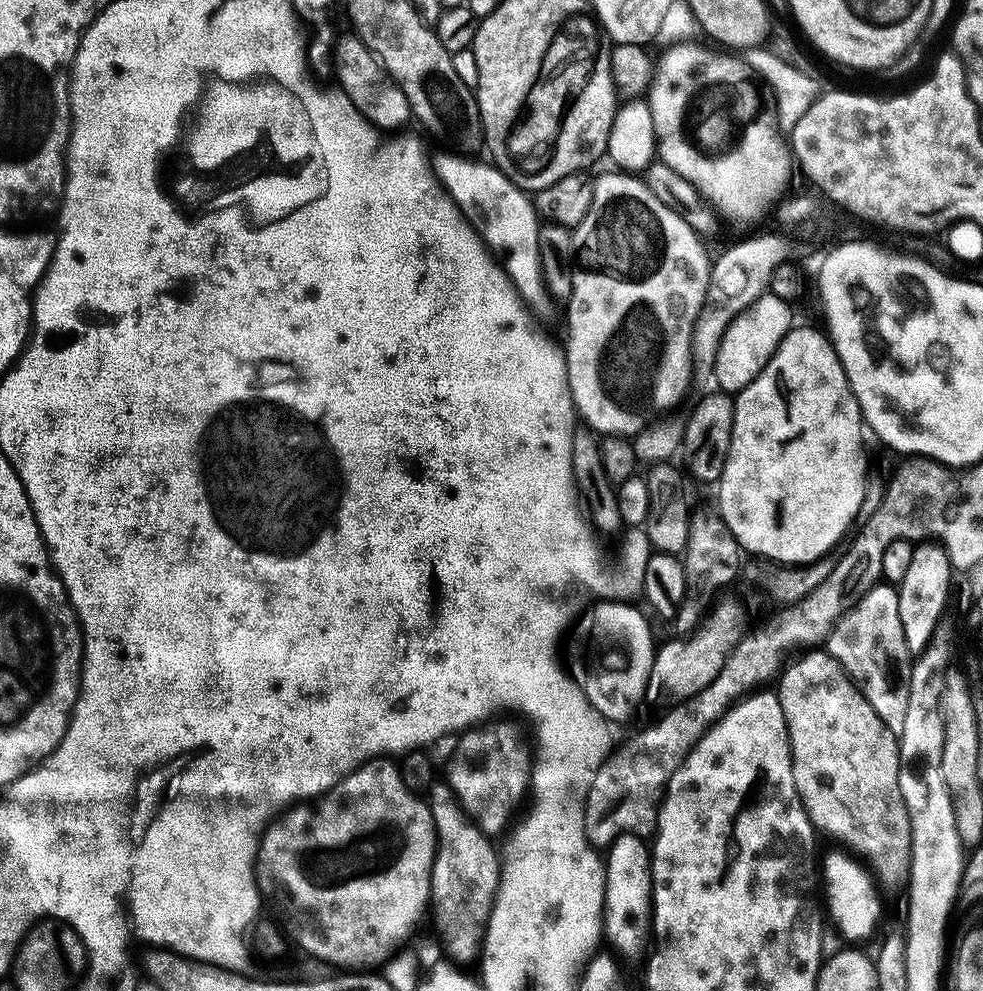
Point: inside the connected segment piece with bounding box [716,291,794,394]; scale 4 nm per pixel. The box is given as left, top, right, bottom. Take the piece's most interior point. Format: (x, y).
(751, 340)

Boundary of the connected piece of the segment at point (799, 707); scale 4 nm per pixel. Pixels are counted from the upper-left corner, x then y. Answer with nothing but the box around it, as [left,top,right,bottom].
[778,650,912,883]

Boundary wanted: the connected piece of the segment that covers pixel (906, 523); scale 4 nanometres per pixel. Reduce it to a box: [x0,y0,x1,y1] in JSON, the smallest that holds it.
[584,455,957,849]

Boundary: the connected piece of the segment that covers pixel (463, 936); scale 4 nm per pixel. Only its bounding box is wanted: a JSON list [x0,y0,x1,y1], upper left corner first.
[426,782,501,966]

